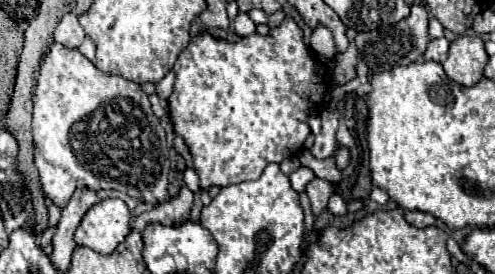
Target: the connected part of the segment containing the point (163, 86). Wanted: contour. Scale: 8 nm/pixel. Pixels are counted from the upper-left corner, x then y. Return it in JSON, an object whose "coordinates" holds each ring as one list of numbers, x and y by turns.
{"coordinates":[[173,70,169,71,167,75,156,84,156,94,163,100,168,100,173,92,173,85,175,81,175,73]]}

